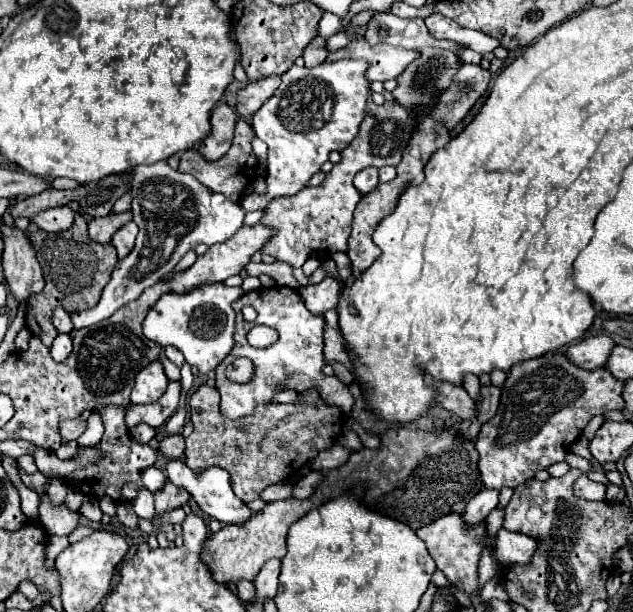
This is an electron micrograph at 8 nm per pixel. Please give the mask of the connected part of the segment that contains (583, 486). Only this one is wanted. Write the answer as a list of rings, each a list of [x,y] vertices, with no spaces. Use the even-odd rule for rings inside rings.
[[[580,475],[574,481],[574,495],[586,501],[604,501],[606,495],[606,485],[590,481],[586,475]]]

